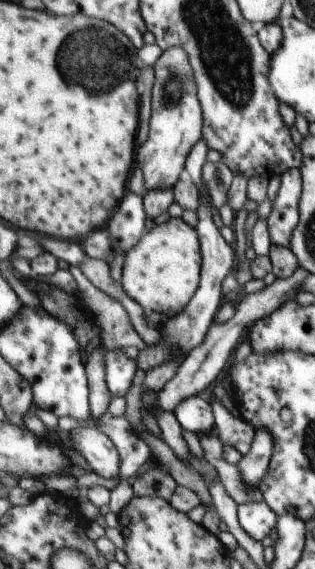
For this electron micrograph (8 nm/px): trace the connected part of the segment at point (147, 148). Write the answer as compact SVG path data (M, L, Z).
M170 46L159 55L153 68L153 84L150 90L151 116L144 144L137 150L141 160L144 190L171 189L191 146L202 138L201 107L196 97L196 82L189 55L183 47Z

